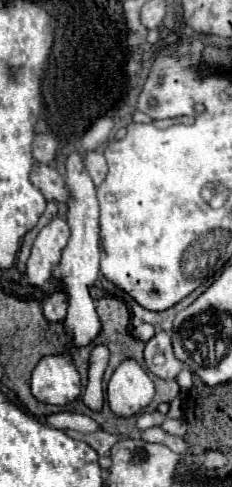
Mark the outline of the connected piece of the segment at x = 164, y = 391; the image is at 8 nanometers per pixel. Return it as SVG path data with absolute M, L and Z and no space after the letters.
M154 378L154 382L156 382L156 396L146 406L146 412L154 412L158 408L158 404L162 404L162 402L172 402L180 390L176 382L162 382L160 378Z

